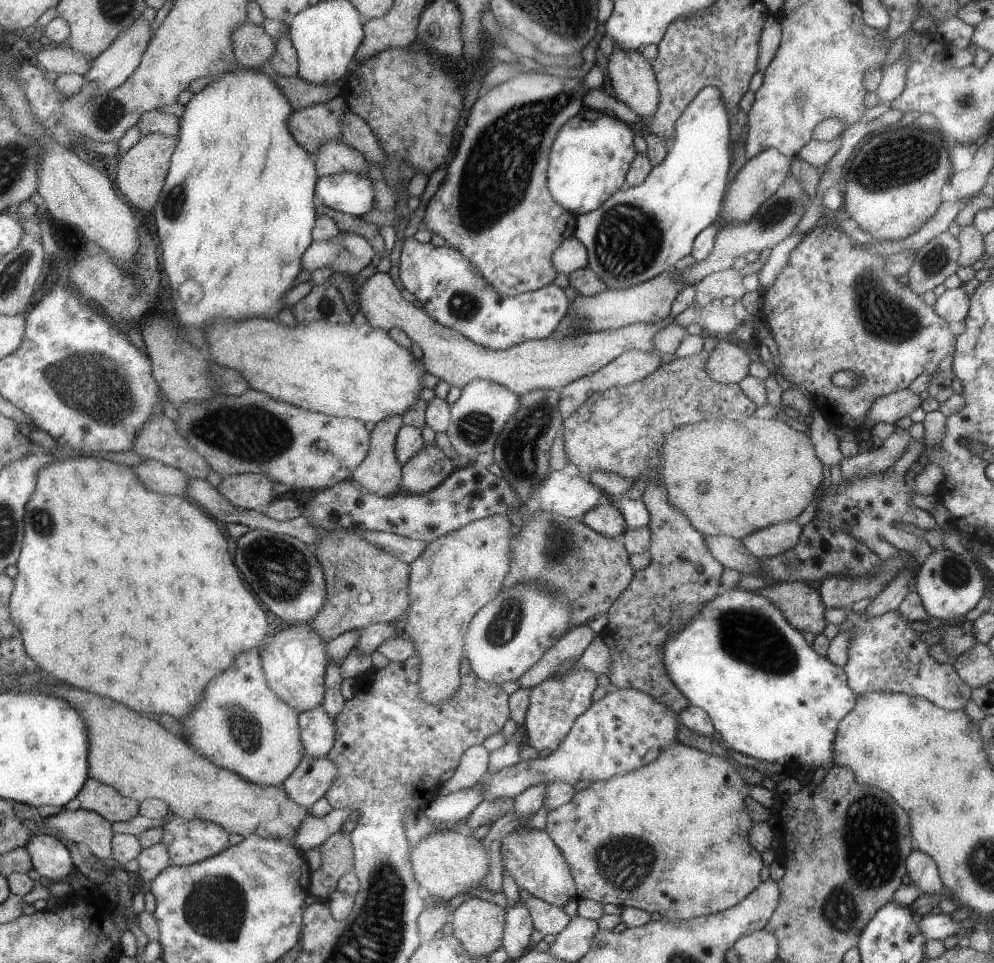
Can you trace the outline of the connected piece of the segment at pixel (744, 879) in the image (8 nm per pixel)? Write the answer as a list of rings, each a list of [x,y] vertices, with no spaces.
[[[681,743],[675,744],[675,746],[669,746],[667,750],[663,750],[653,762],[649,762],[641,768],[611,777],[609,780],[592,782],[586,789],[574,793],[574,797],[567,804],[548,812],[545,832],[553,839],[555,846],[562,851],[563,858],[566,859],[570,873],[573,875],[578,897],[595,900],[602,905],[615,904],[621,909],[633,907],[650,914],[657,912],[667,920],[685,920],[727,910],[755,890],[761,882],[759,880],[760,852],[755,852],[747,838],[747,832],[749,832],[753,820],[749,818],[749,812],[745,810],[745,804],[743,804],[743,800],[745,800],[744,781],[737,776],[737,772],[733,770],[733,766],[729,762],[731,762],[729,758],[725,762],[721,756],[709,756],[708,753],[699,752],[695,747],[688,747]]]

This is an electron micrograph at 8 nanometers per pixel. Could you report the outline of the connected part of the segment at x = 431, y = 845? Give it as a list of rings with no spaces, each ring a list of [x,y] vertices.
[[[437,832],[424,836],[409,850],[409,866],[413,880],[425,890],[432,901],[446,903],[457,894],[469,894],[470,889],[480,888],[487,874],[487,852],[480,840],[459,832]]]

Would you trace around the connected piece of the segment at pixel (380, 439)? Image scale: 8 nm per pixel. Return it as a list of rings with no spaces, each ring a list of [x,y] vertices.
[[[397,414],[390,415],[389,418],[383,418],[383,420],[374,423],[374,427],[369,434],[367,454],[355,466],[355,470],[349,476],[364,492],[377,496],[391,496],[397,490],[402,466],[397,462],[393,444],[398,428],[401,425],[401,416],[397,416]]]

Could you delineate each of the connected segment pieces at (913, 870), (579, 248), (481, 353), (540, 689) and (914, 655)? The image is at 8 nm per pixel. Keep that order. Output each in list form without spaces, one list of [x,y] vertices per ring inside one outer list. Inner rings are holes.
[[[918,849],[913,850],[906,858],[906,864],[910,883],[919,888],[923,894],[939,894],[945,891],[938,867],[929,854]]]
[[[573,235],[566,238],[554,250],[553,257],[551,258],[551,264],[555,267],[555,272],[557,274],[563,273],[565,276],[573,273],[574,270],[585,268],[587,261],[586,246]]]
[[[375,272],[369,278],[365,279],[361,285],[356,285],[356,274],[345,274],[351,282],[353,295],[359,299],[358,310],[365,316],[367,322],[375,328],[383,328],[385,332],[389,332],[393,326],[403,330],[407,336],[419,346],[422,352],[423,370],[433,376],[437,376],[439,380],[447,382],[449,386],[456,386],[463,388],[474,379],[485,379],[495,384],[500,384],[503,388],[507,388],[509,392],[521,396],[533,390],[547,390],[547,389],[562,389],[565,385],[570,384],[571,381],[581,378],[587,374],[592,374],[602,366],[614,361],[615,358],[626,353],[627,350],[637,350],[637,352],[654,352],[653,345],[655,334],[665,328],[667,324],[675,323],[675,318],[670,314],[663,320],[655,322],[655,324],[647,323],[633,323],[615,330],[604,330],[603,332],[590,332],[577,335],[576,337],[568,338],[552,338],[547,337],[541,340],[526,340],[521,344],[509,346],[507,350],[489,350],[483,348],[479,344],[471,342],[469,338],[465,338],[463,334],[449,330],[445,326],[441,326],[439,322],[431,320],[430,315],[422,308],[415,308],[412,303],[403,300],[399,294],[399,290],[393,285],[393,280],[388,273]]]
[[[583,668],[569,669],[562,674],[555,674],[532,686],[529,690],[529,706],[523,718],[524,735],[531,748],[540,751],[548,748],[557,749],[565,740],[567,733],[578,717],[589,709],[592,703],[592,692],[595,690],[595,673]]]
[[[845,608],[847,616],[844,621],[837,624],[839,632],[841,630],[849,630],[851,626],[855,626],[849,650],[847,650],[847,662],[843,667],[846,671],[847,682],[850,689],[854,691],[855,696],[861,698],[864,694],[871,692],[885,692],[885,694],[905,694],[905,696],[926,698],[929,702],[947,710],[949,712],[963,710],[965,704],[970,700],[971,688],[959,678],[958,672],[952,664],[938,663],[931,657],[927,650],[929,646],[920,639],[920,634],[911,629],[907,620],[899,615],[897,610],[885,612],[875,618],[865,620],[863,618],[863,610],[854,612]]]

